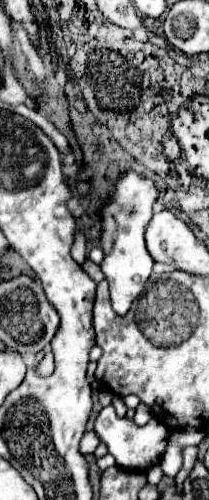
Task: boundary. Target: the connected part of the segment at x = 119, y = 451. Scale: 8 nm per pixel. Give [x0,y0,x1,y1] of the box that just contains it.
[95,404,169,470]

